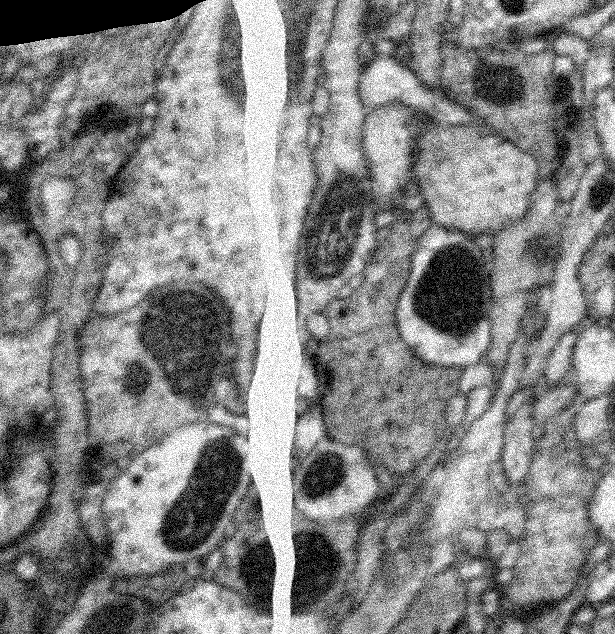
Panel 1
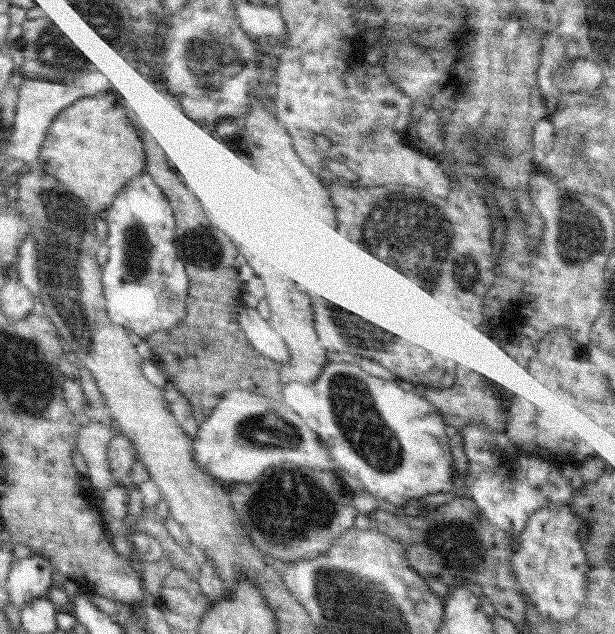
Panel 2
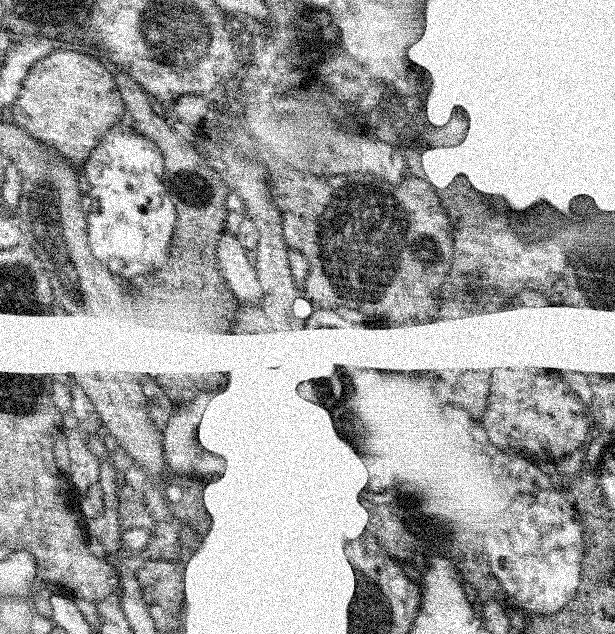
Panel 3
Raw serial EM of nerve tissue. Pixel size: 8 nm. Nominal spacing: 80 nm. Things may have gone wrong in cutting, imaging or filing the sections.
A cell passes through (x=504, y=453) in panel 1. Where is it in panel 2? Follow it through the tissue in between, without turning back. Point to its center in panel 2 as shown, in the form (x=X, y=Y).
(x=97, y=438)

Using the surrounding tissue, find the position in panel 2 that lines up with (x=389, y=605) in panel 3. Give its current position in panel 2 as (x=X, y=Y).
(x=404, y=616)

